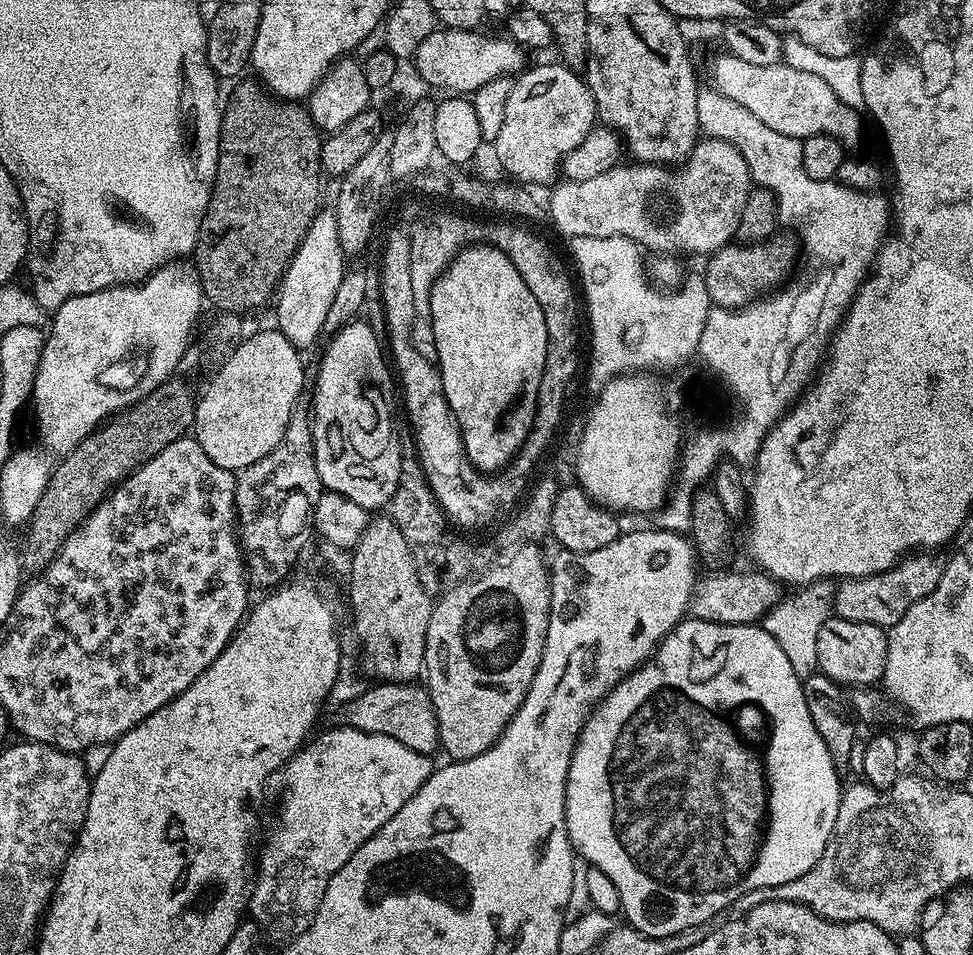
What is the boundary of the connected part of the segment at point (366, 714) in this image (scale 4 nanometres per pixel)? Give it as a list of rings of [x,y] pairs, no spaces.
[[[380,682],[375,686],[377,688],[372,688],[369,692],[368,689],[361,691],[358,698],[347,701],[347,727],[398,738],[398,742],[410,746],[410,750],[431,757],[432,751],[440,748],[440,735],[427,687],[415,688],[417,685],[412,682]]]

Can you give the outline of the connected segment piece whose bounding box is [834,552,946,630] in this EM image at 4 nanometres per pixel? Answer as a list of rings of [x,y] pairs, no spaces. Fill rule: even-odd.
[[[916,552],[898,560],[884,572],[841,579],[836,588],[835,615],[841,620],[866,622],[885,630],[891,629],[902,620],[910,606],[921,601],[938,586],[946,564],[936,556],[939,555]]]

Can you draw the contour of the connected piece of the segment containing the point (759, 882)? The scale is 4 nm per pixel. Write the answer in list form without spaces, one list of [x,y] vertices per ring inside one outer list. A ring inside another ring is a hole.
[[[685,618],[657,644],[654,655],[643,661],[639,666],[633,668],[623,680],[619,681],[595,705],[594,711],[584,721],[584,727],[581,728],[580,735],[576,738],[576,748],[572,751],[572,761],[570,762],[570,770],[566,778],[564,821],[566,822],[566,830],[568,831],[568,841],[572,844],[573,853],[581,861],[583,861],[582,859],[585,860],[585,865],[602,870],[602,874],[606,874],[606,878],[610,878],[610,882],[614,882],[614,886],[618,886],[622,916],[628,919],[625,921],[631,927],[638,929],[638,931],[647,936],[673,936],[682,930],[700,928],[704,926],[707,920],[713,919],[712,921],[715,921],[717,919],[715,916],[723,908],[731,909],[735,905],[736,900],[745,896],[747,892],[762,890],[763,888],[773,888],[786,882],[794,882],[794,878],[802,878],[802,874],[806,874],[815,866],[818,858],[822,858],[822,850],[826,850],[828,839],[831,838],[832,831],[836,828],[836,819],[838,818],[838,810],[840,809],[840,801],[842,799],[842,784],[840,786],[840,776],[836,772],[839,771],[832,757],[832,751],[826,746],[822,734],[818,734],[818,730],[814,726],[814,718],[810,718],[810,710],[806,702],[802,678],[798,674],[794,674],[794,666],[790,666],[790,658],[786,658],[786,654],[782,651],[782,646],[778,646],[775,638],[759,623],[715,624],[709,620]]]

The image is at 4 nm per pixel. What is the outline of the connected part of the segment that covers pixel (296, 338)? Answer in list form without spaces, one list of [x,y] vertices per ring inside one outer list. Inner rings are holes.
[[[327,210],[327,212],[319,211],[315,217],[312,219],[308,229],[307,229],[307,235],[301,239],[294,255],[292,256],[291,260],[289,261],[287,267],[286,267],[286,273],[283,275],[283,278],[281,279],[279,285],[278,285],[278,291],[275,293],[274,296],[274,304],[276,300],[276,324],[275,327],[287,338],[289,344],[292,345],[293,348],[297,350],[305,350],[304,348],[308,348],[311,346],[312,343],[315,342],[316,339],[320,336],[320,331],[325,331],[326,325],[327,325],[327,315],[330,314],[330,308],[334,303],[334,296],[338,293],[338,286],[339,283],[342,282],[342,278],[346,271],[346,257],[342,253],[339,242],[336,238],[336,213],[332,210]]]

